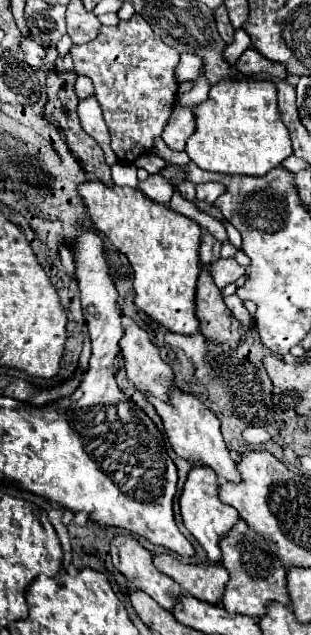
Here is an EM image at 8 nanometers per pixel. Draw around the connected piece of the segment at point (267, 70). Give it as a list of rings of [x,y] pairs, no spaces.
[[[248,48],[240,60],[236,62],[236,70],[242,72],[242,74],[268,74],[276,80],[284,80],[288,74],[286,74],[286,66],[278,64],[278,62],[270,62],[268,58],[264,58],[262,54],[258,54],[258,50],[254,48]]]

